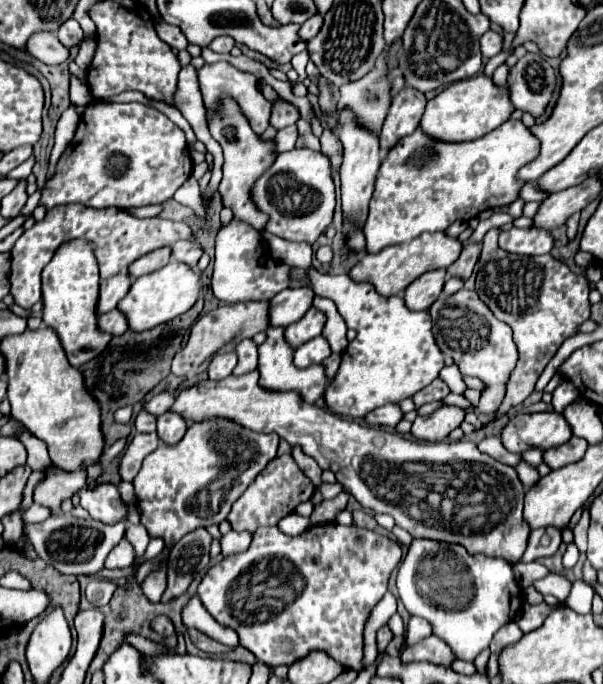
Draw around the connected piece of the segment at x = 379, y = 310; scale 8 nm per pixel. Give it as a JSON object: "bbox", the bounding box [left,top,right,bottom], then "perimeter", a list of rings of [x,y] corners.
{"bbox":[308,266,444,418],"perimeter":[[[314,266],[308,268],[308,278],[312,284],[312,290],[318,296],[330,298],[336,306],[342,318],[346,320],[348,328],[354,328],[358,336],[348,344],[348,348],[342,354],[340,368],[334,376],[334,380],[328,384],[324,392],[326,406],[340,416],[352,416],[352,418],[362,418],[366,412],[372,408],[384,406],[388,402],[400,402],[420,388],[428,386],[433,380],[438,378],[440,370],[444,368],[444,356],[440,348],[436,346],[436,340],[432,336],[432,320],[428,312],[412,312],[406,308],[402,296],[391,296],[389,298],[376,294],[376,290],[370,284],[358,284],[352,282],[348,274],[320,274]]]}

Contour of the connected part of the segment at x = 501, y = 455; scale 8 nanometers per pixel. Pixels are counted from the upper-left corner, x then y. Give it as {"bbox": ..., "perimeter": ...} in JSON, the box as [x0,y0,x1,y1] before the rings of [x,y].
{"bbox":[478,438,522,468],"perimeter":[[[484,438],[484,440],[478,444],[478,448],[480,448],[482,452],[486,452],[488,456],[492,456],[494,460],[498,460],[498,462],[502,462],[502,464],[508,464],[508,466],[512,466],[512,468],[516,468],[516,466],[522,462],[522,454],[512,454],[512,452],[508,452],[506,448],[502,448],[502,442],[500,442],[498,438]]]}

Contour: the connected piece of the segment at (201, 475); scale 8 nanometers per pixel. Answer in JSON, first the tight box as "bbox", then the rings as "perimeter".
{"bbox":[134,420,278,546],"perimeter":[[[206,420],[192,424],[178,446],[160,444],[152,454],[144,458],[142,470],[134,478],[134,492],[140,508],[140,524],[150,536],[162,536],[166,546],[174,546],[184,534],[204,526],[220,524],[226,520],[232,504],[242,496],[242,492],[252,484],[252,480],[264,470],[270,458],[276,456],[278,434],[250,432],[230,420]]]}

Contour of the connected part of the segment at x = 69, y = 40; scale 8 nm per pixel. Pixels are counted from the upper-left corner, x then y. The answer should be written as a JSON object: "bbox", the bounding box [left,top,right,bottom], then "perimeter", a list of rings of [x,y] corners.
{"bbox":[56,18,84,48],"perimeter":[[[74,18],[66,20],[66,24],[62,24],[62,28],[58,28],[58,32],[56,32],[56,34],[58,34],[60,42],[62,42],[66,48],[78,46],[78,44],[82,42],[82,38],[84,38],[82,28],[80,28],[80,24],[78,24]]]}

